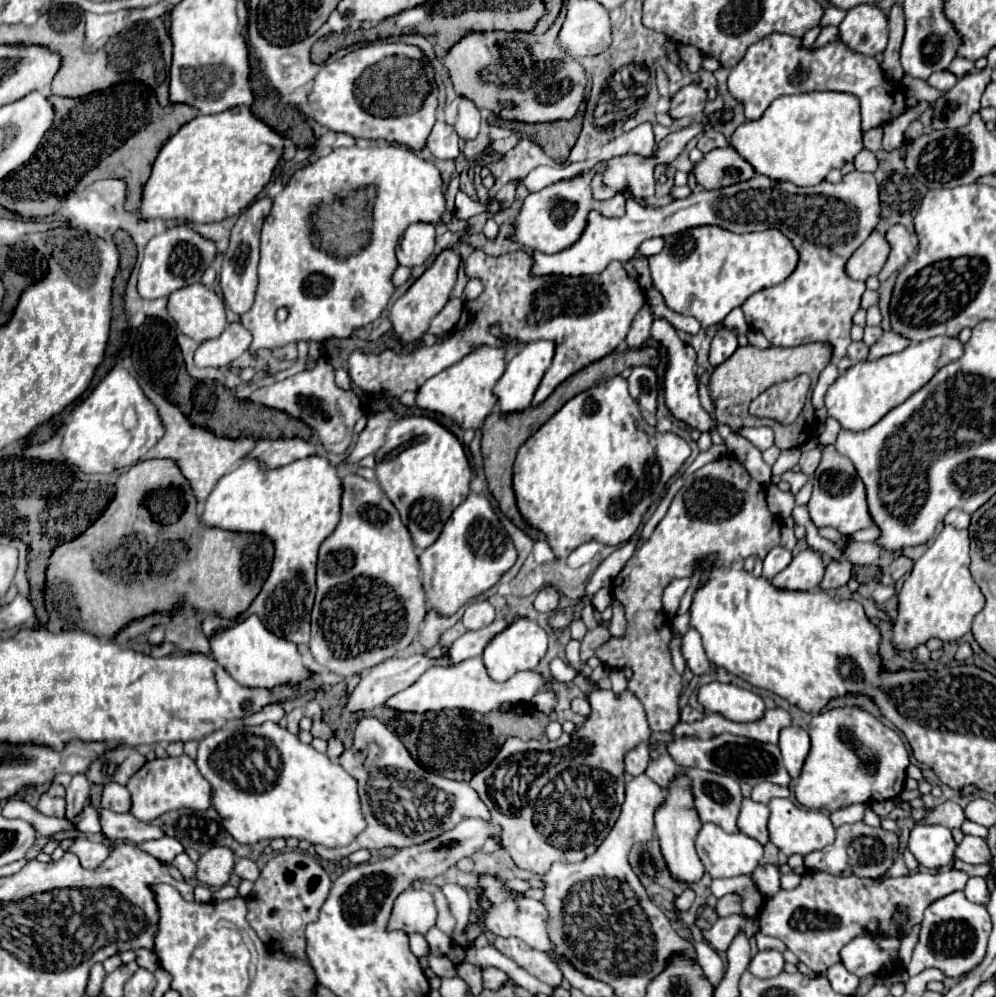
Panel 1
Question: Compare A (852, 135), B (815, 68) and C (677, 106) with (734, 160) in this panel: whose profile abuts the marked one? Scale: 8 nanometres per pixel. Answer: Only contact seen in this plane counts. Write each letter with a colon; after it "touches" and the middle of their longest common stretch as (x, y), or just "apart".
A: touches (744, 158)
B: apart
C: apart

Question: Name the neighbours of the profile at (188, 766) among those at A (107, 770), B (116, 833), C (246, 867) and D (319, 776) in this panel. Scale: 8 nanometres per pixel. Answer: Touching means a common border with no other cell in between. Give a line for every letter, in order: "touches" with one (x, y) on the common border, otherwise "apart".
A: touches (136, 771)
B: touches (138, 819)
C: apart
D: touches (206, 780)

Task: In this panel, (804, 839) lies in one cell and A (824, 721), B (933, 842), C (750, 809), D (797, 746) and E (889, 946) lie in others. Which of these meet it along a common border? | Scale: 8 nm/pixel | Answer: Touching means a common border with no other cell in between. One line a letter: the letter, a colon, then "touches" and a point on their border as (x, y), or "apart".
A: touches (808, 808)
B: apart
C: touches (767, 822)
D: apart
E: apart

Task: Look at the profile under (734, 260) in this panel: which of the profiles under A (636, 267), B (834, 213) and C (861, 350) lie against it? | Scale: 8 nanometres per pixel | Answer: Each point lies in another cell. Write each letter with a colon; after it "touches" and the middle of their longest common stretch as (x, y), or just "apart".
A: touches (649, 273)
B: touches (750, 232)
C: apart

